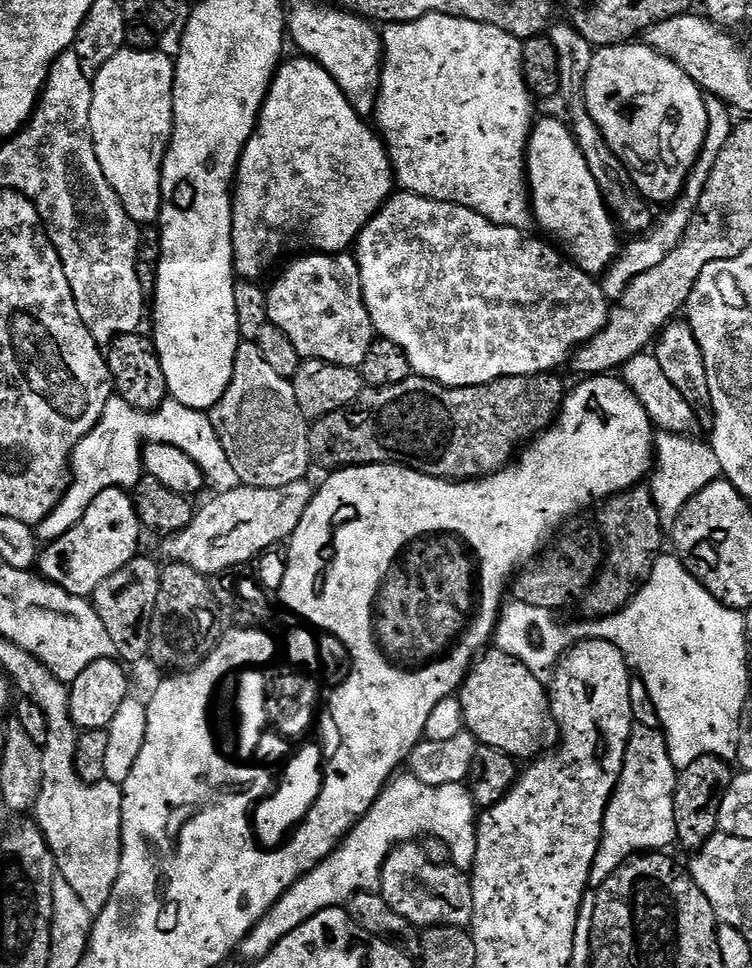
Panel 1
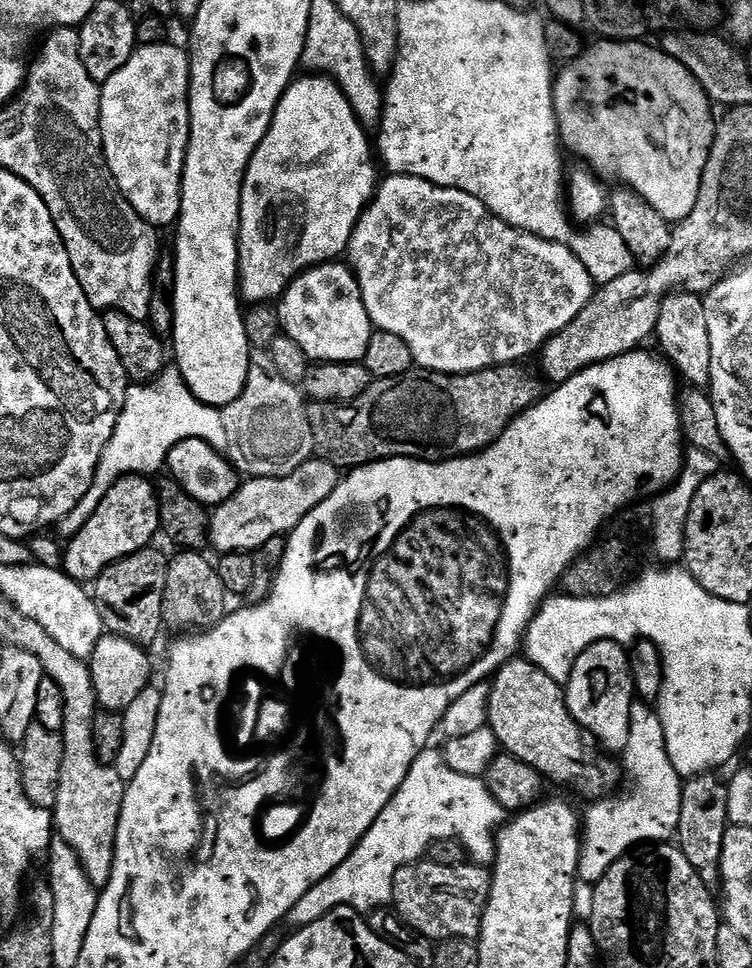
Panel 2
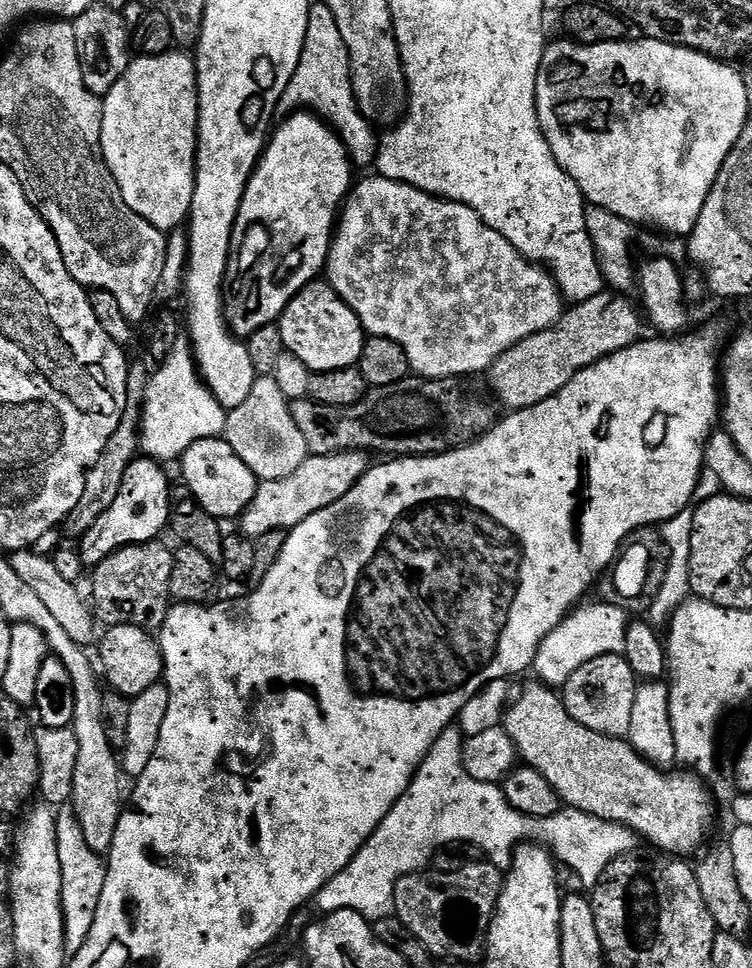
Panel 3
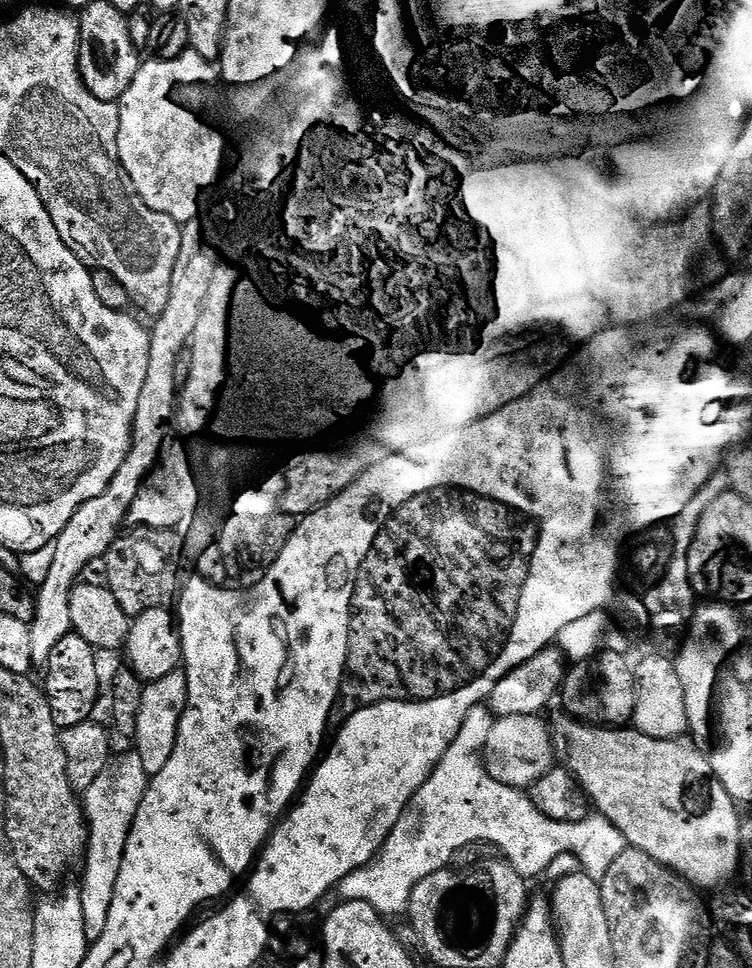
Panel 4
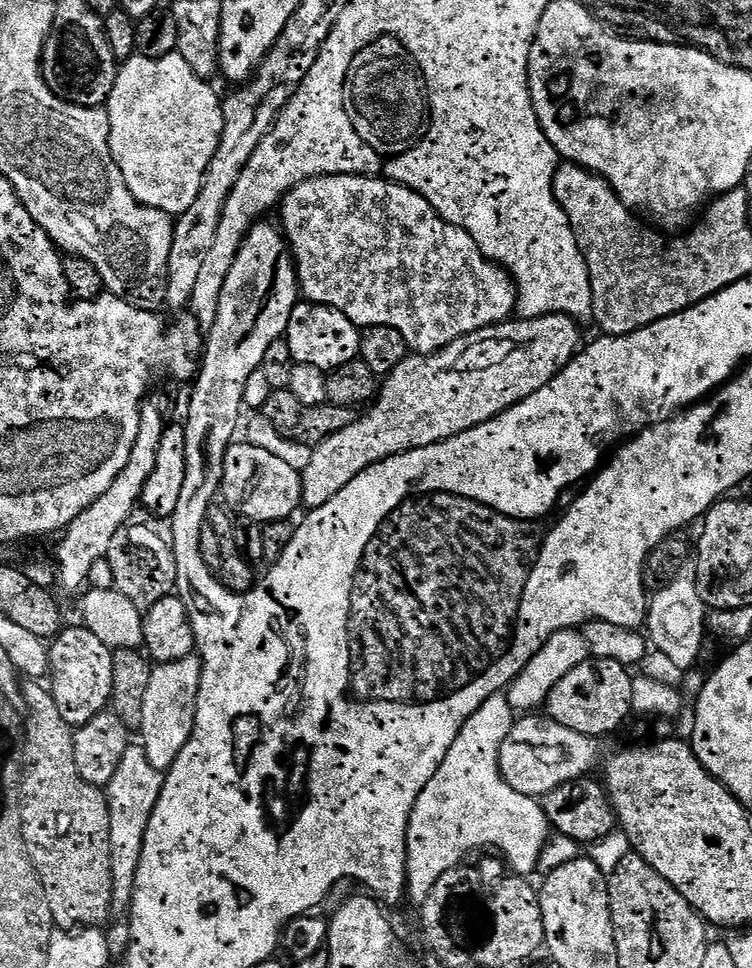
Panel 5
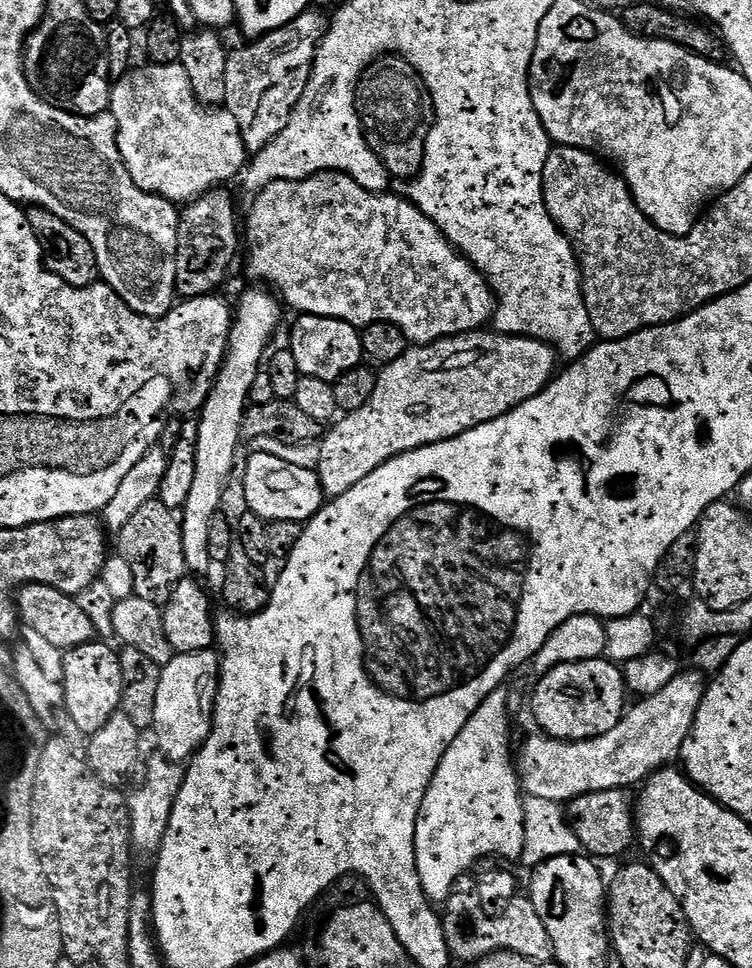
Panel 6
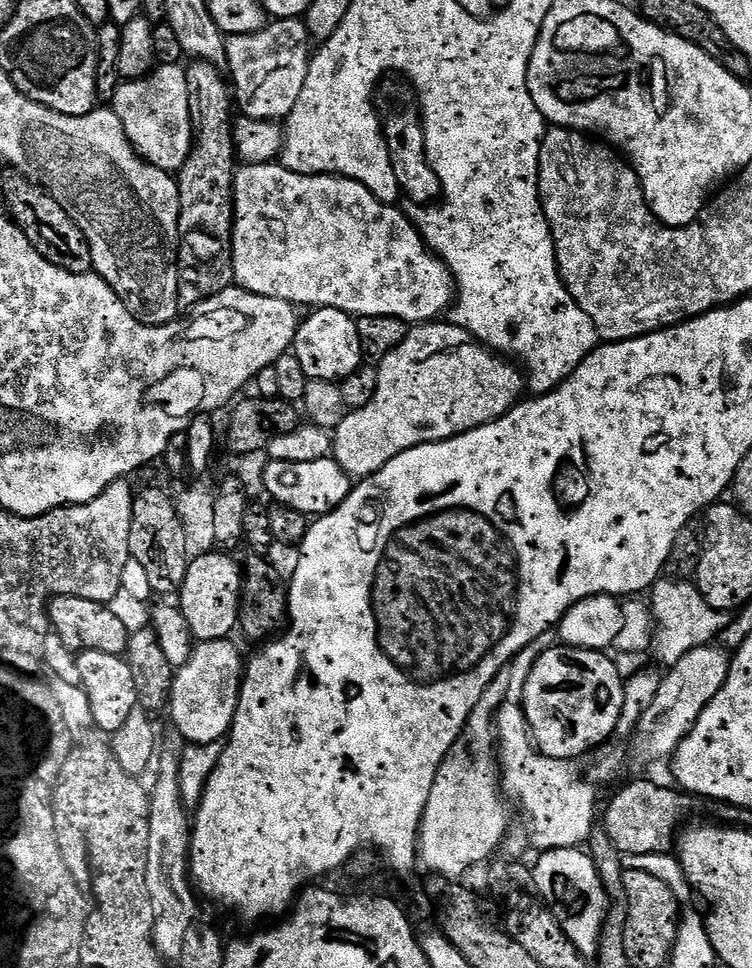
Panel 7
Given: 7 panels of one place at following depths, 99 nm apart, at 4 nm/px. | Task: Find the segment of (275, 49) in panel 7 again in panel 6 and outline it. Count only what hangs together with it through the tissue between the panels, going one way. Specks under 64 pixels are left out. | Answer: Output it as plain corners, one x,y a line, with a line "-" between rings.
309,10
265,36
255,37
245,48
228,52
223,107
238,118
244,147
249,153
261,152
271,140
282,134
282,130
286,130
286,122
290,122
290,114
294,106
298,106
306,82
310,82
312,64
329,23
327,15
324,17
320,12

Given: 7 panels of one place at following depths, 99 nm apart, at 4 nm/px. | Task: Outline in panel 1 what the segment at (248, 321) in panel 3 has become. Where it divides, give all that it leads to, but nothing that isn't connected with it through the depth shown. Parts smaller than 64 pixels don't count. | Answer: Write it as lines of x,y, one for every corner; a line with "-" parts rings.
299,58
300,60
285,59
276,69
276,76
268,87
268,97
260,111
260,118
256,121
256,130
244,147
240,155
240,165
236,167
234,181
234,195
232,197
232,249
234,250
234,266
240,280
253,282
263,281
263,276
279,262
283,256
291,257
293,254
335,254
348,252
360,237
362,231
371,220
376,217
376,211
383,206
388,197
394,192
394,173
392,159
388,157
388,150
384,147
383,139
374,131
373,125
363,116
359,116
350,106
346,94
338,86
338,82
320,64
313,60

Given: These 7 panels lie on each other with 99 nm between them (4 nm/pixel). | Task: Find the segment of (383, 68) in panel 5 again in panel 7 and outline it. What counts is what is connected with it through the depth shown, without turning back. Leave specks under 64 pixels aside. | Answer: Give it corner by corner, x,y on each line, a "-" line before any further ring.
400,78
381,79
374,92
374,103
382,121
386,150
390,150
390,166
394,166
394,178
398,178
401,193
409,196
416,206
439,201
442,196
440,179
428,160
424,118
412,85

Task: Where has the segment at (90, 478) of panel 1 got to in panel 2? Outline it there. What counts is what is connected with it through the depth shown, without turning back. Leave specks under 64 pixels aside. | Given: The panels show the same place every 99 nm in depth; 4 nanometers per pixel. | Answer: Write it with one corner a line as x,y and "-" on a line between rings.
165,367
155,380
147,381
143,388
144,400
136,400
132,390
125,391
114,434
104,448
99,449
100,461
96,466
94,482
90,490
86,490
82,502
78,502
78,506
74,506
74,510
67,512
60,521
58,531
61,537
71,538
75,532
82,530
101,498
124,476
155,477
155,472
165,467
169,450
178,442
190,438
223,442
226,438
226,426
222,426
220,412
194,398
192,391
184,384
179,368

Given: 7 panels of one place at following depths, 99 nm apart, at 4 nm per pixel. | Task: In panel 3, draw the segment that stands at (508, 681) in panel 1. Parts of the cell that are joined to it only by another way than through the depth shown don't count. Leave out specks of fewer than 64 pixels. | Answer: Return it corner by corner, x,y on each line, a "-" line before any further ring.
543,682
535,683
526,685
524,693
521,696
519,693
504,713
502,727
514,742
519,759
527,767
542,774
542,778
550,782
569,809
622,824
635,832
641,841
649,840
653,849
677,858
691,857
691,852
699,853
702,848
700,839
707,834
708,823
716,816
712,809
712,796
708,793
707,786
700,781
703,779
688,770
672,773
672,770
651,764
636,753
627,739
607,736
582,726
582,722
568,713
563,695
555,687

